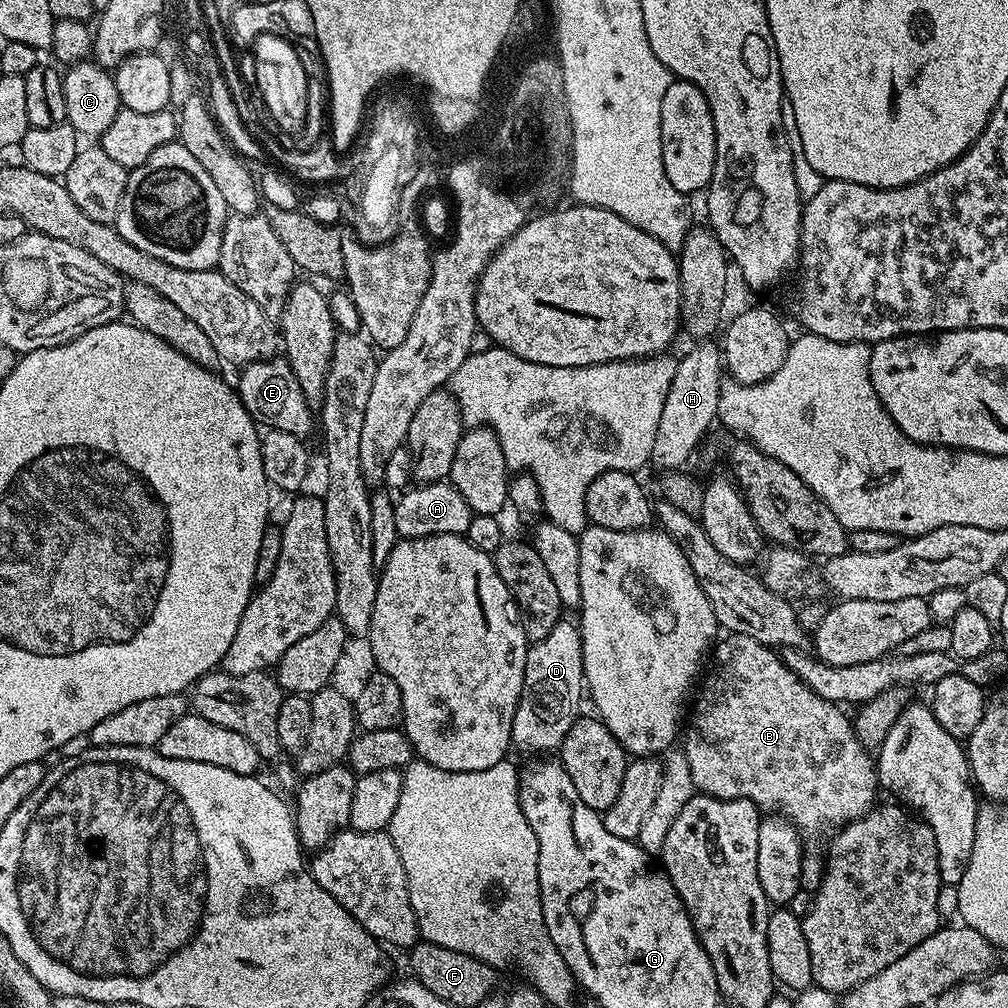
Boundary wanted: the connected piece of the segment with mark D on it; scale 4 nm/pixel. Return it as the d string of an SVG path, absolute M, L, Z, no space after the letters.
M561 618L554 626L554 630L550 630L550 634L546 634L546 638L535 641L529 647L526 654L526 670L524 671L524 681L522 682L522 694L520 695L520 701L516 707L516 713L512 719L512 742L515 751L520 752L532 752L528 754L552 754L559 749L560 743L566 738L566 734L570 730L570 726L574 726L574 722L581 715L582 709L580 709L580 692L582 696L582 689L585 687L584 682L584 663L582 662L582 638L580 637L579 627L575 623L572 624L568 621L568 618Z

